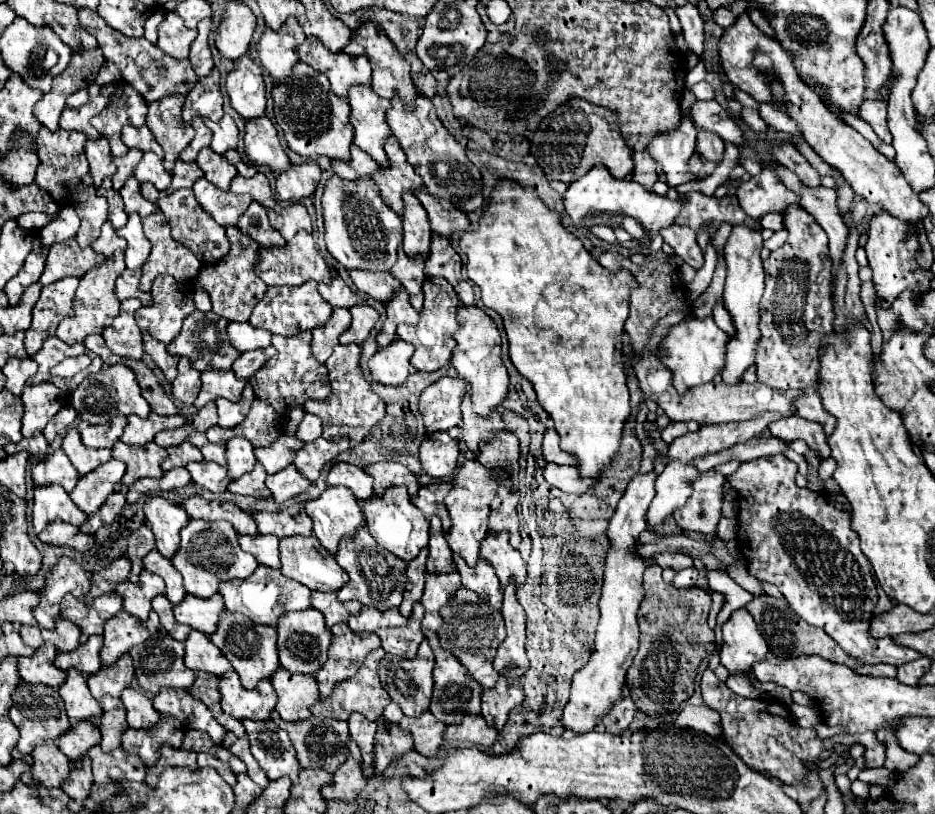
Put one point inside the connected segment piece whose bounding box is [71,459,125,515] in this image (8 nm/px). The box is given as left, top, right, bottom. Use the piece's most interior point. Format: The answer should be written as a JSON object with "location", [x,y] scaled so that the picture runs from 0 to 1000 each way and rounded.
{"location":[98,603]}

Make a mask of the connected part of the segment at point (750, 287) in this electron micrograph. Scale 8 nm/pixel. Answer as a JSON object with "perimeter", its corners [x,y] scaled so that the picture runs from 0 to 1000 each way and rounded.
{"perimeter":[[[784,279],[778,301],[775,301],[775,323],[778,323],[778,348],[773,360],[773,375],[780,382],[786,402],[786,412],[778,421],[778,448],[771,458],[778,473],[795,468],[795,458],[807,448],[807,436],[812,429],[812,372],[816,362],[816,326],[812,308],[816,303],[814,286],[799,279]]]}

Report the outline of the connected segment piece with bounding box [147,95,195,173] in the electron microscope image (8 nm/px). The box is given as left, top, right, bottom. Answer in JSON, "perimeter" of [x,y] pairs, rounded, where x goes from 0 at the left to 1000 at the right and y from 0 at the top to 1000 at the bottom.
{"perimeter":[[[179,117],[170,124],[159,127],[157,139],[157,156],[166,166],[166,173],[176,186],[176,208],[183,213],[187,205],[187,195],[191,188],[204,176],[209,161],[194,146],[198,119],[196,117]]]}

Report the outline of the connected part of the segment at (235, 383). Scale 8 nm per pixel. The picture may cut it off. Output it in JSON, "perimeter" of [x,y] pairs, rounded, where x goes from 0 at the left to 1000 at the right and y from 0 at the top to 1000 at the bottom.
{"perimeter":[[[217,456],[215,458],[215,480],[209,490],[209,500],[215,502],[219,495],[224,493],[232,493],[232,490],[243,490],[243,493],[256,493],[258,490],[258,480],[262,475],[262,466],[253,466],[249,461],[249,456]]]}

